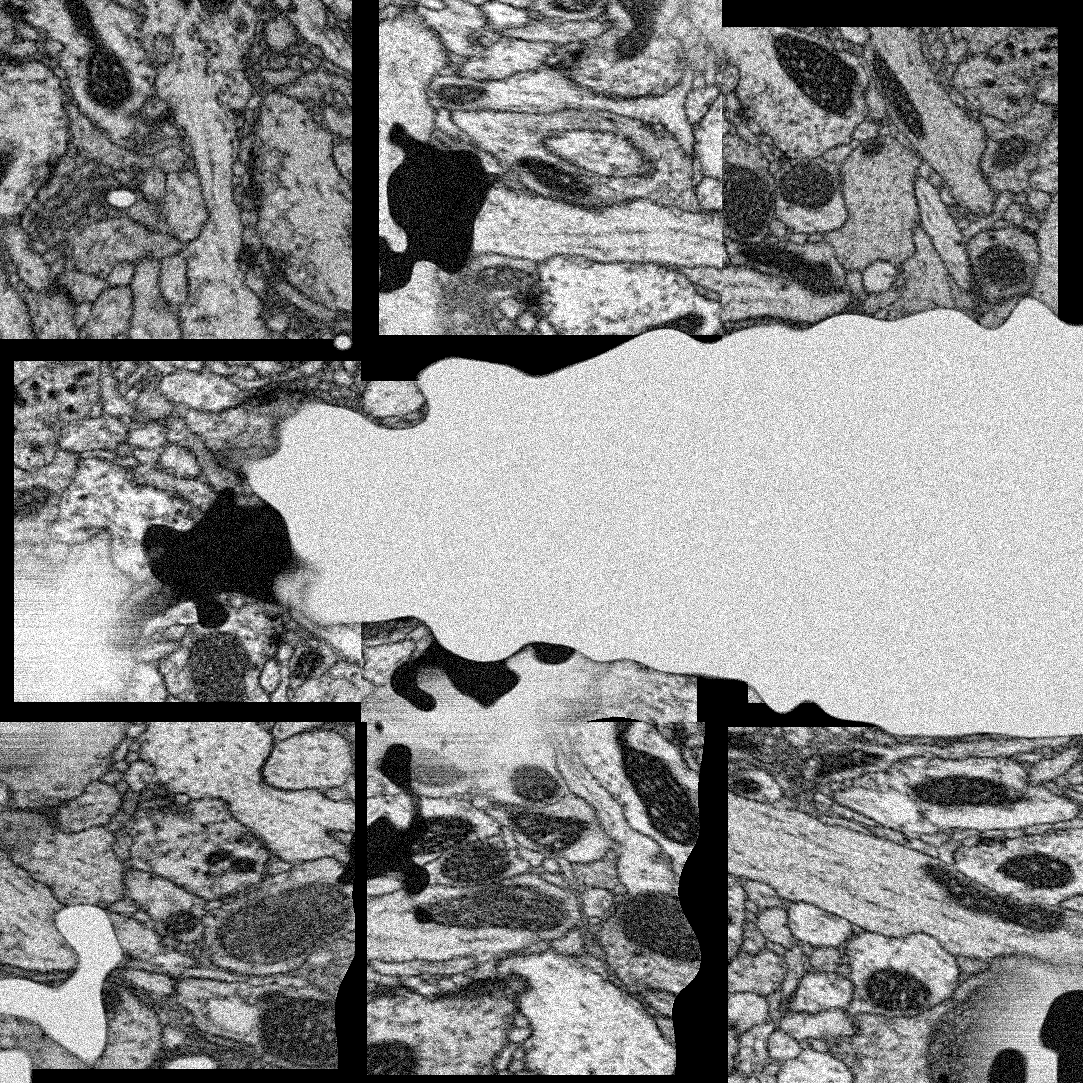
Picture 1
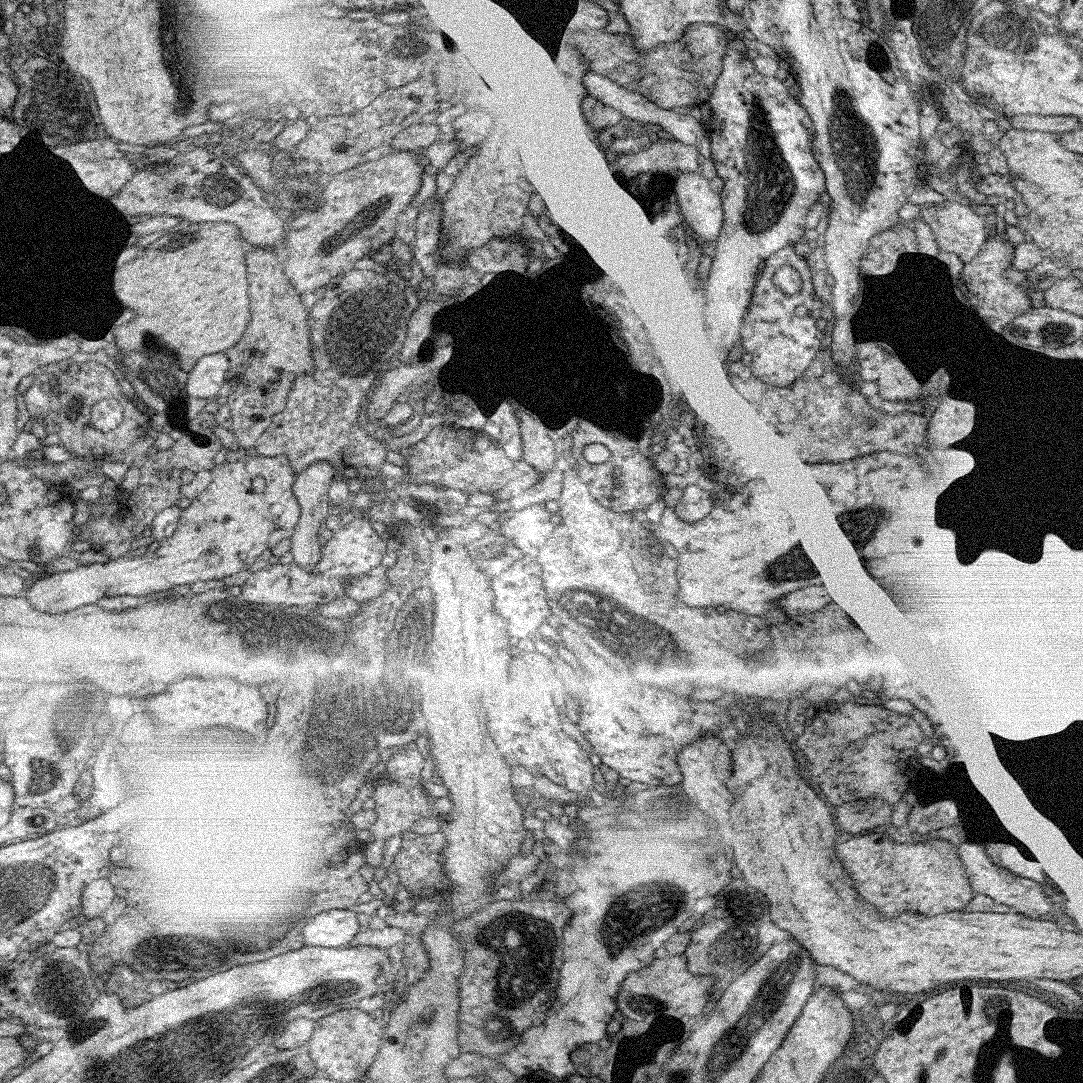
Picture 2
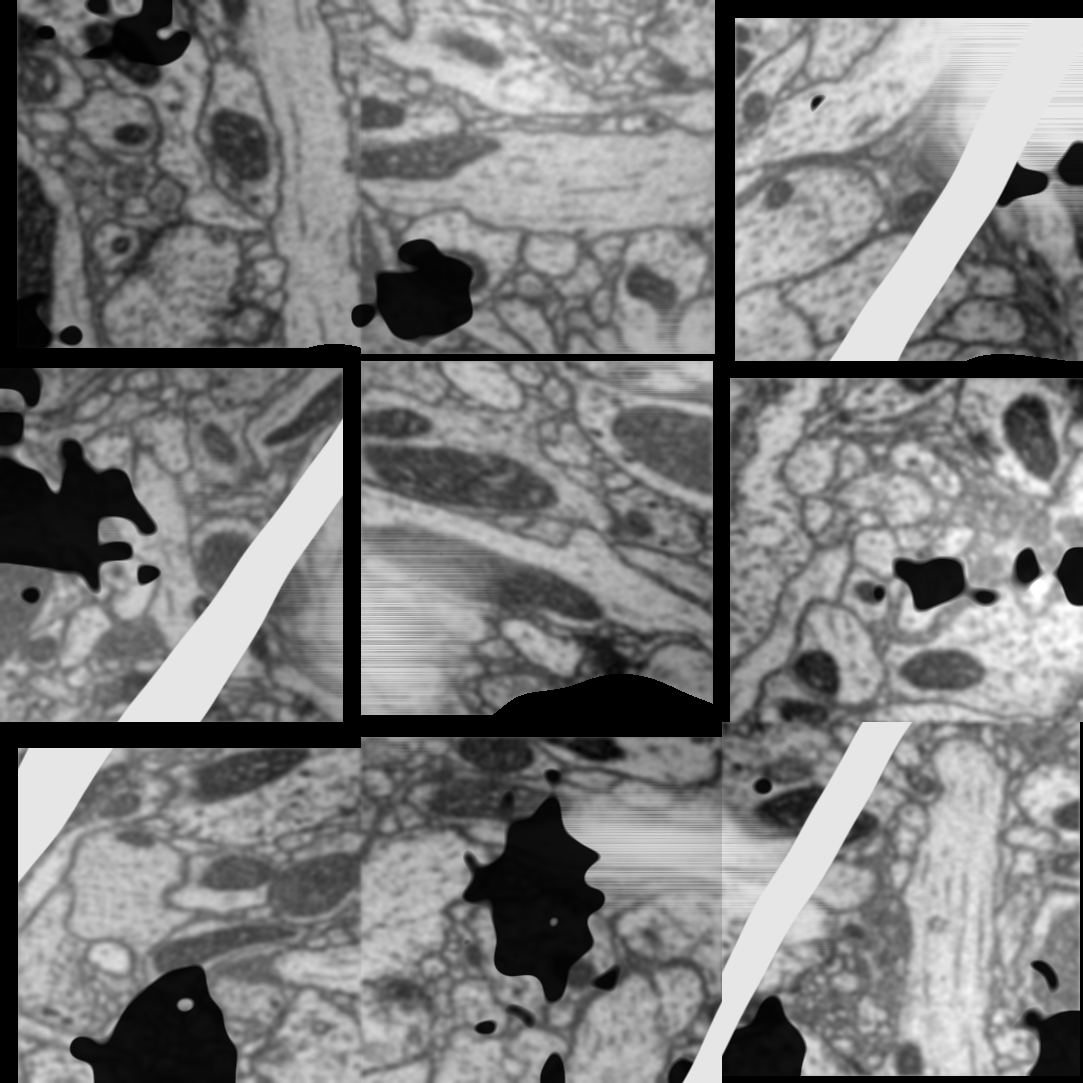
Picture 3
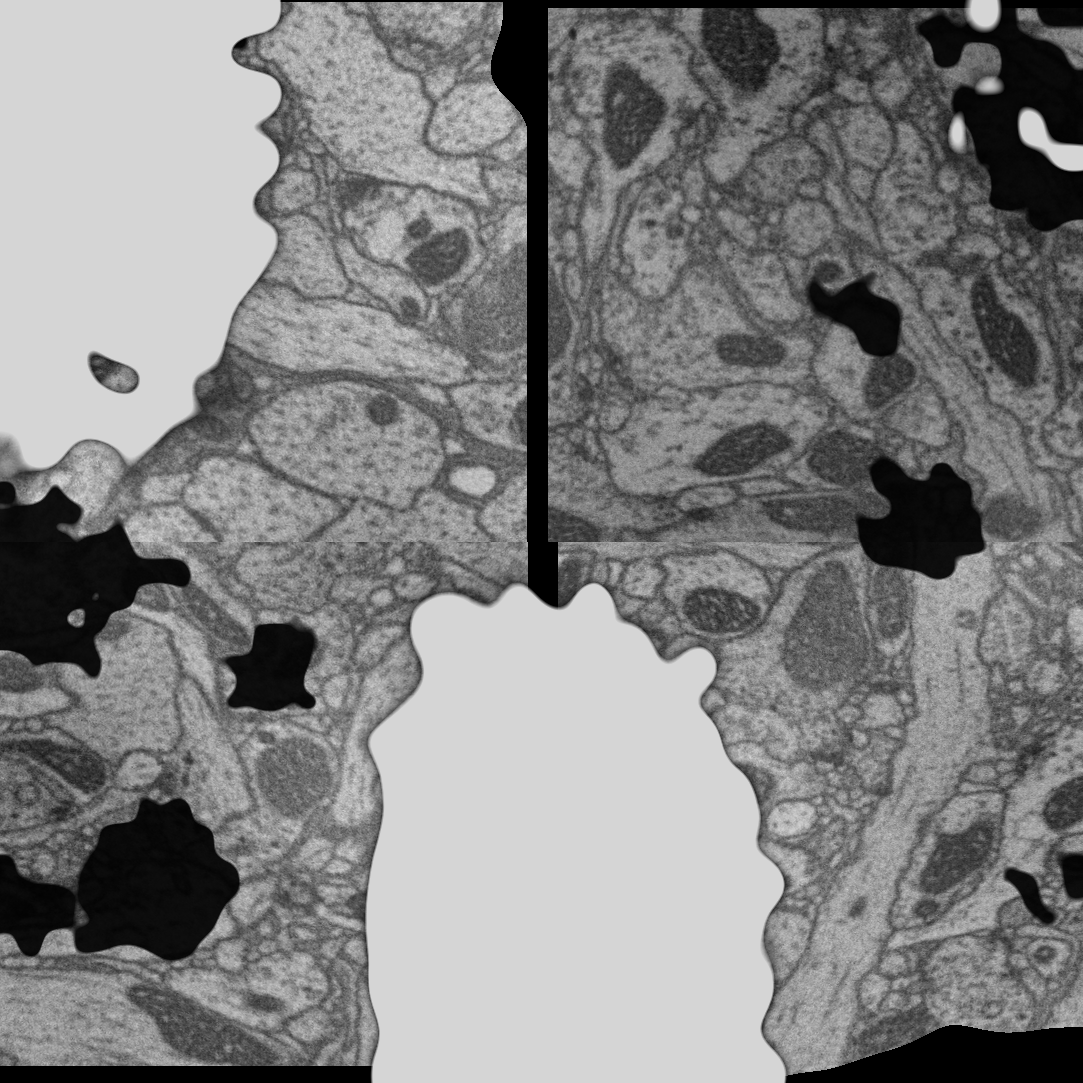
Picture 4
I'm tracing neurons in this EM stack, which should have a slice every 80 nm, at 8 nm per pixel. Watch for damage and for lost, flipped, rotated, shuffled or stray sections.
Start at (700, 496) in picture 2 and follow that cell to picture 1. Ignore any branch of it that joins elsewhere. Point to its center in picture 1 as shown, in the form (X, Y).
(696, 104)

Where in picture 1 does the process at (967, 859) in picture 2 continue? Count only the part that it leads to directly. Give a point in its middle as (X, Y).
(178, 915)

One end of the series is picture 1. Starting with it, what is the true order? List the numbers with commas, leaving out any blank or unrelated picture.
1, 3, 4, 2

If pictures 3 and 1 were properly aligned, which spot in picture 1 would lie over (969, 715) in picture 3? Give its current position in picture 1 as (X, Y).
(387, 800)

